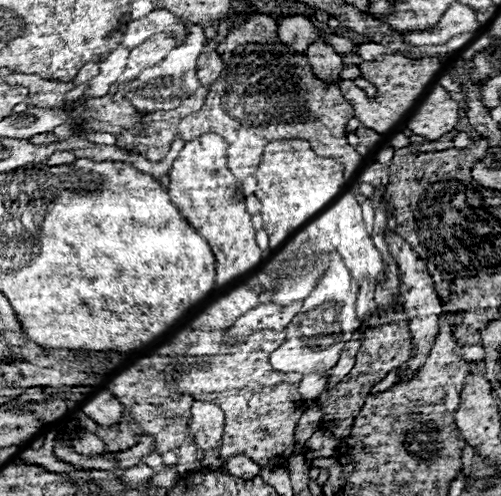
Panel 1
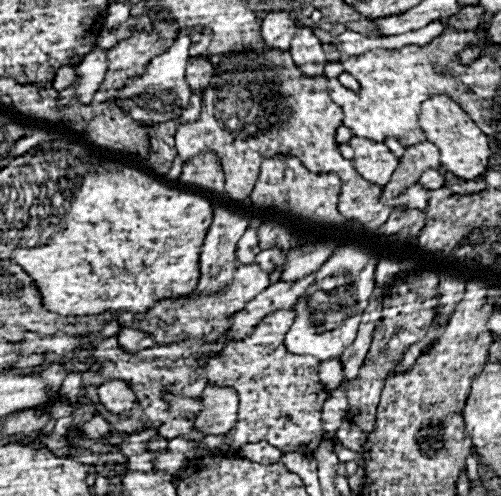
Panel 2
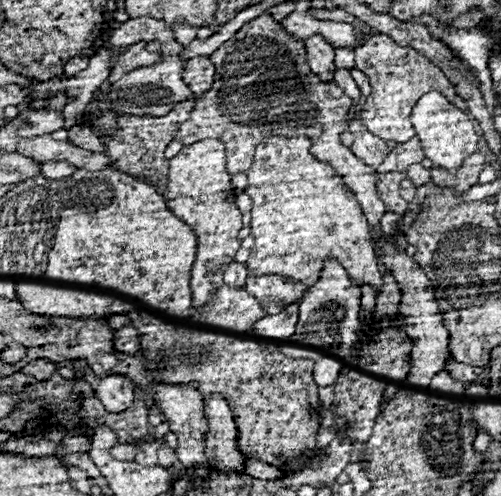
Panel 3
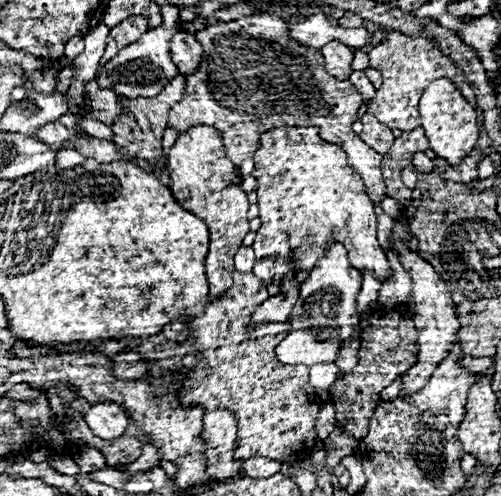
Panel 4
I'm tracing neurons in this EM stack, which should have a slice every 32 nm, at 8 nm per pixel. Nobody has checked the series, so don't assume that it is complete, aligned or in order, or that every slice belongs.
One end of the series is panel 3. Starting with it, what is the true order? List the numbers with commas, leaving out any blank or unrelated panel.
3, 4, 1, 2

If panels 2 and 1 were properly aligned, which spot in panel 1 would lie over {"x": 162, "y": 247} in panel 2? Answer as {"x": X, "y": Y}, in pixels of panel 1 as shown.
{"x": 165, "y": 287}

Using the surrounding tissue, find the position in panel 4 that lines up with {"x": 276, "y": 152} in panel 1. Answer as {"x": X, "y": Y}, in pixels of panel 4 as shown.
{"x": 279, "y": 137}

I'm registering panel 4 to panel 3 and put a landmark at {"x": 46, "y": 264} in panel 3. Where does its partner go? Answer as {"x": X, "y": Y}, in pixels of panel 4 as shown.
{"x": 50, "y": 255}

